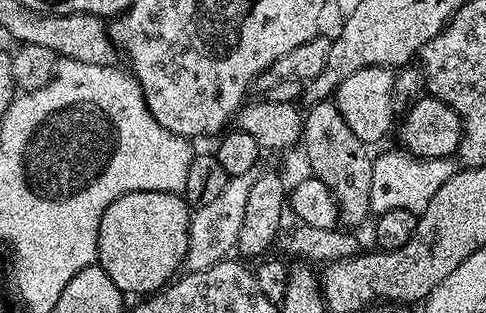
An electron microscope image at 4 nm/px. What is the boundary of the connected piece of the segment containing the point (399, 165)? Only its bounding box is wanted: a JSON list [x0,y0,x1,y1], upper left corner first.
[369,150,457,214]

